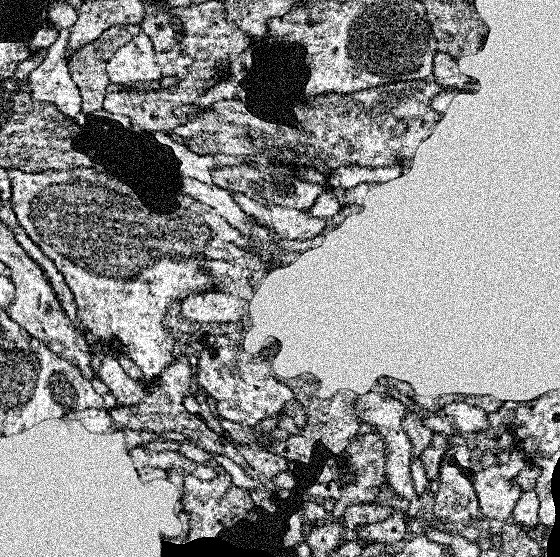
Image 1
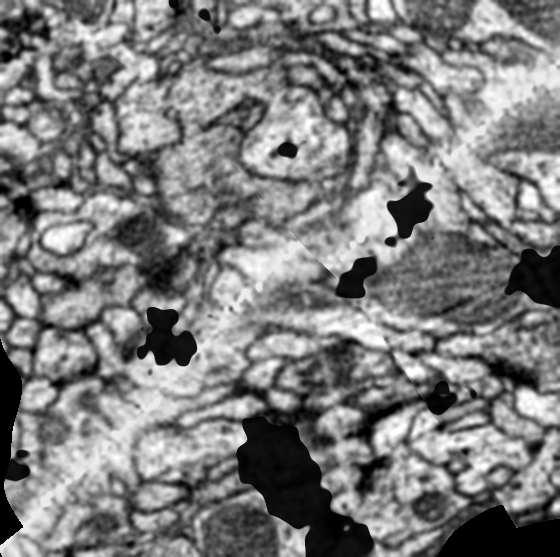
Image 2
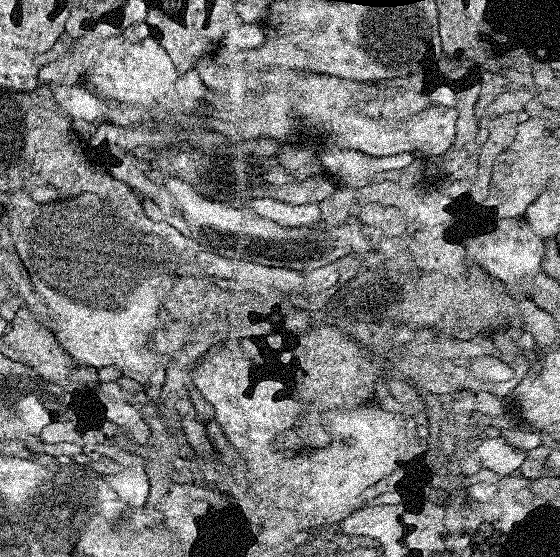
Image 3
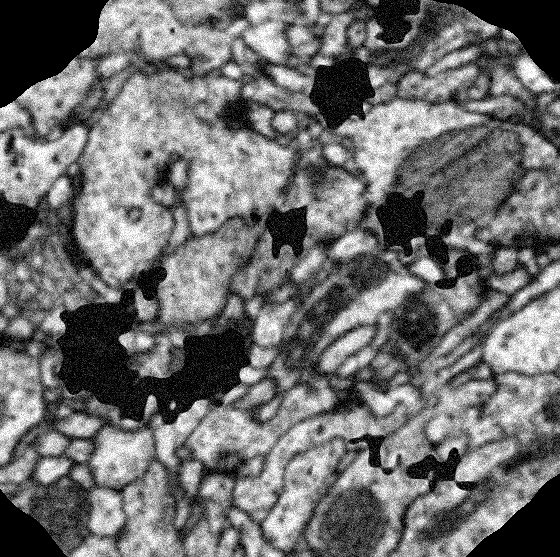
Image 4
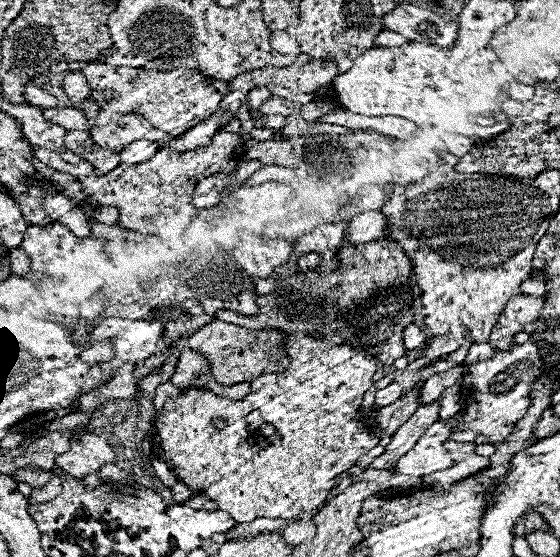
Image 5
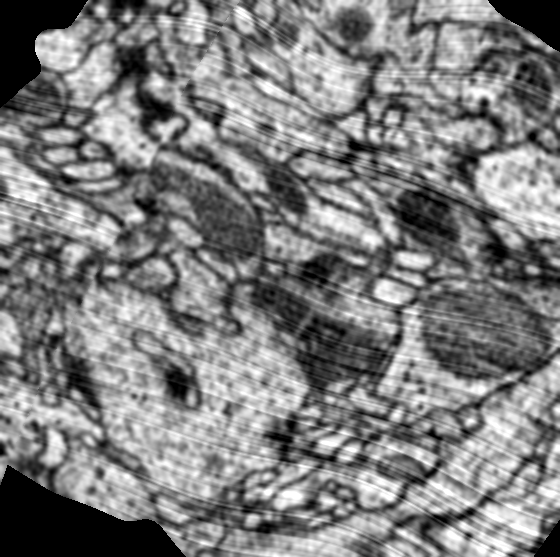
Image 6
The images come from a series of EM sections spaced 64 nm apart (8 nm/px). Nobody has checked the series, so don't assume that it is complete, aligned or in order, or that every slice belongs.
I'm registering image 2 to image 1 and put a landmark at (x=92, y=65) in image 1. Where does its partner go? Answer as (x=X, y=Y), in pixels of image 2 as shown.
(x=516, y=439)

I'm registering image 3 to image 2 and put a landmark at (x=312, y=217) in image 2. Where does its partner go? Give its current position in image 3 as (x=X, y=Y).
(x=246, y=330)

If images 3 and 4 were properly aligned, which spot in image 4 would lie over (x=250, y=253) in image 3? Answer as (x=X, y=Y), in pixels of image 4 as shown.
(x=334, y=286)

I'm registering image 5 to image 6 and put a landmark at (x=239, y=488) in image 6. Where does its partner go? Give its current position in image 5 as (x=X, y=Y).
(x=354, y=469)

